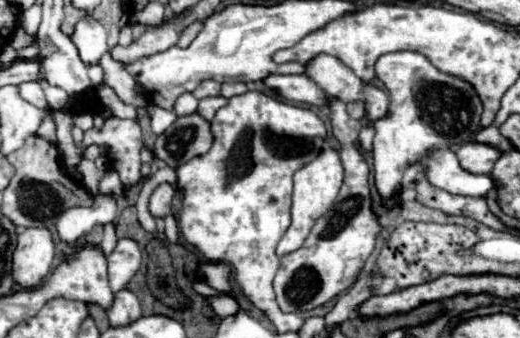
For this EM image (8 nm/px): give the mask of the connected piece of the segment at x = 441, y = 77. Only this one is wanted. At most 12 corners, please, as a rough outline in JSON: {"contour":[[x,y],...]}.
{"contour":[[413,51],[381,55],[389,109],[373,121],[387,205],[403,171],[469,143],[481,99]]}

